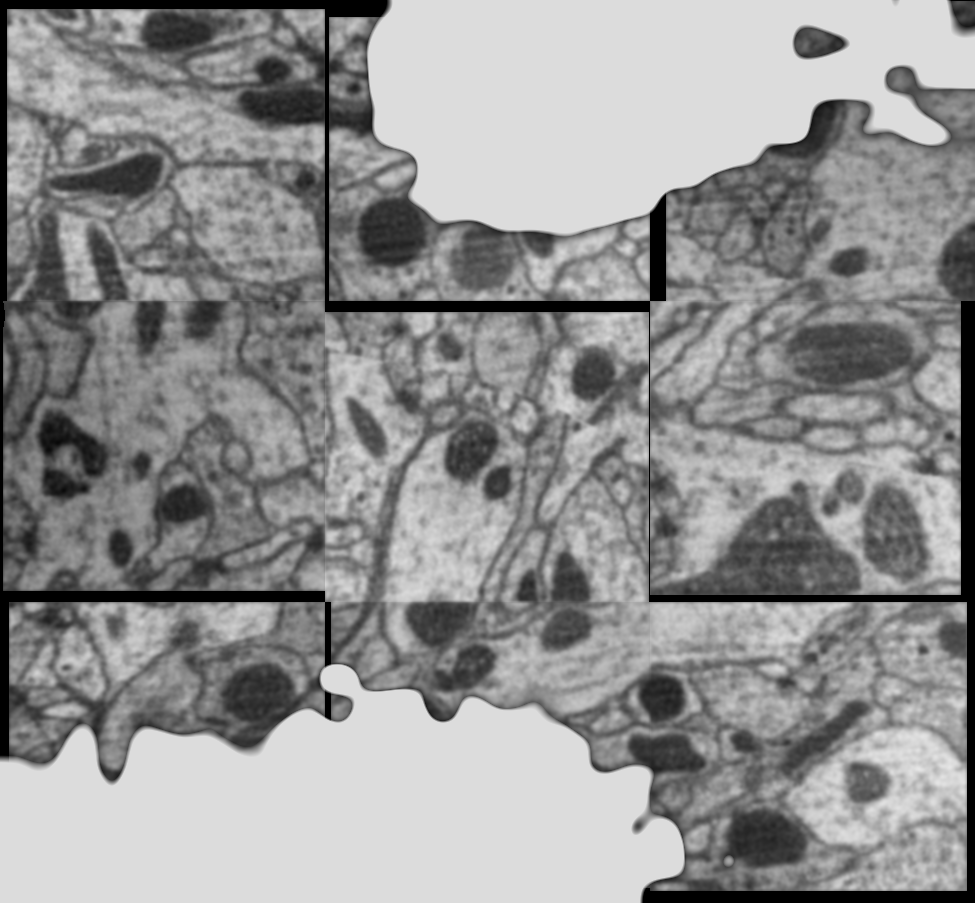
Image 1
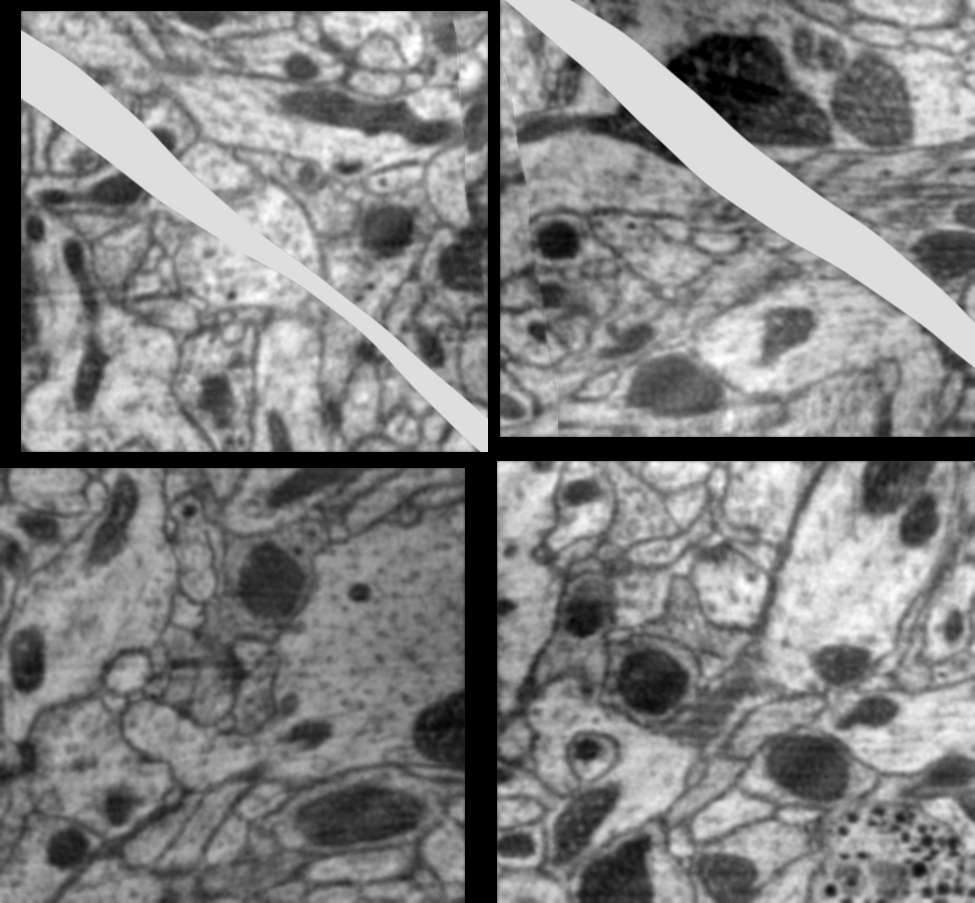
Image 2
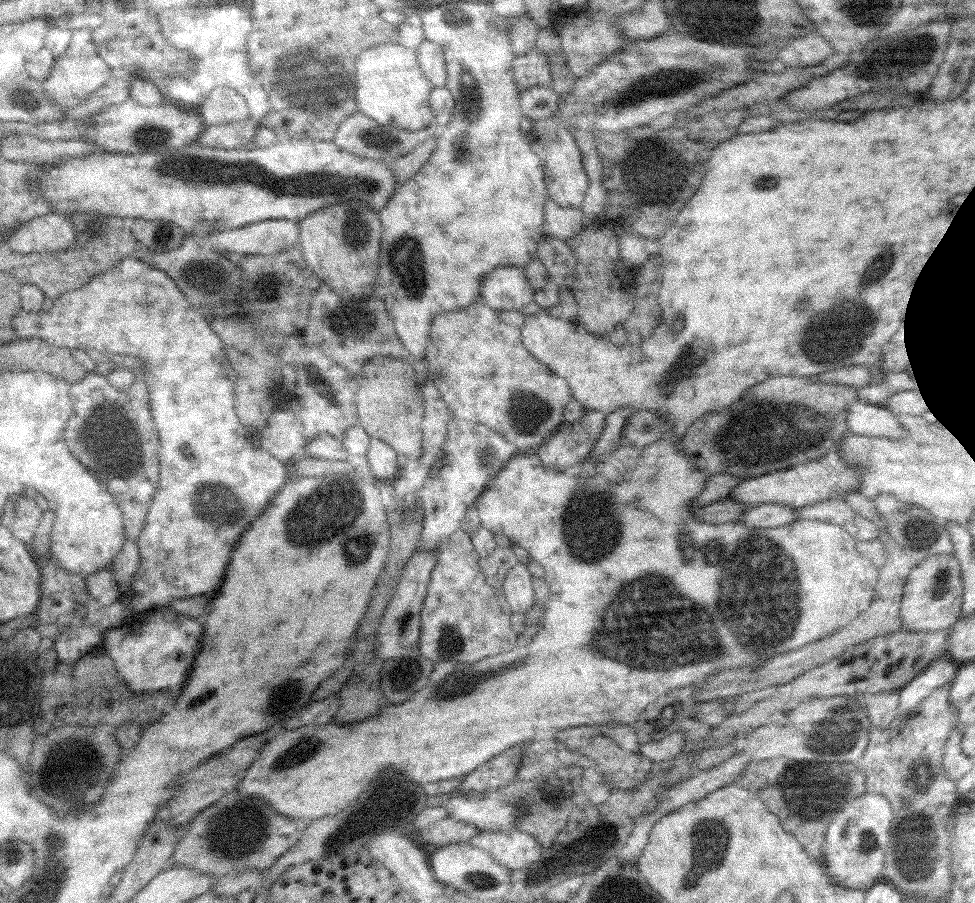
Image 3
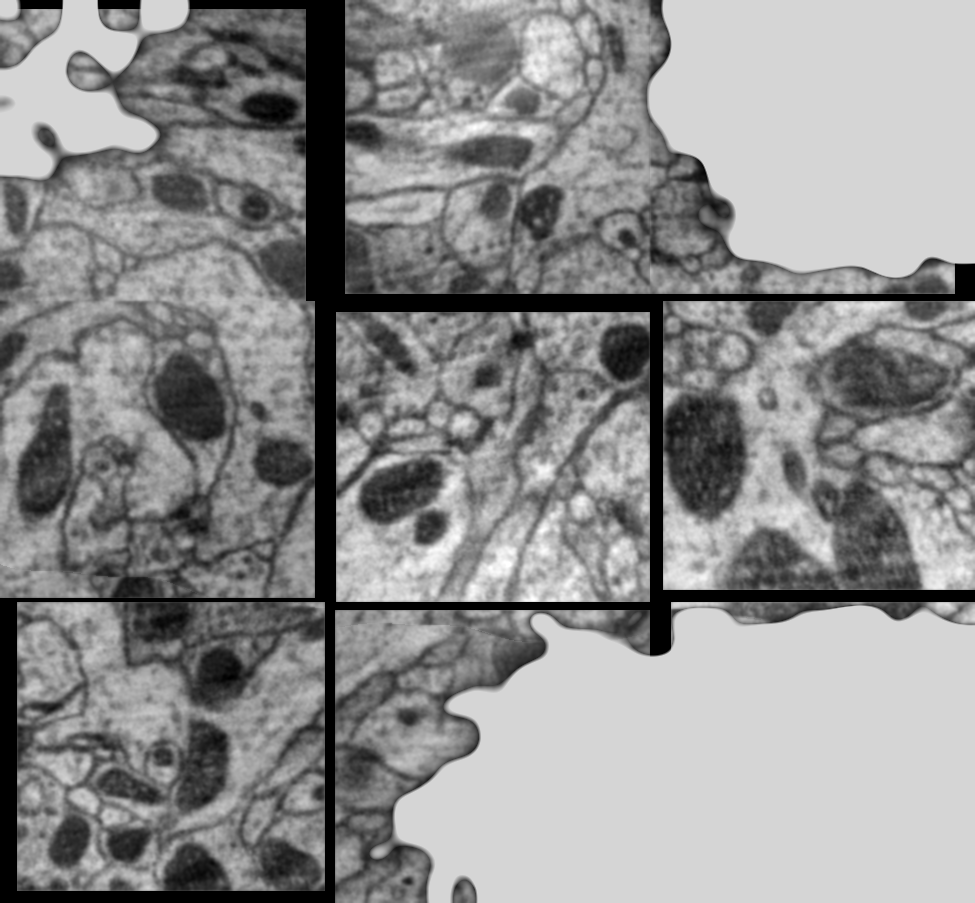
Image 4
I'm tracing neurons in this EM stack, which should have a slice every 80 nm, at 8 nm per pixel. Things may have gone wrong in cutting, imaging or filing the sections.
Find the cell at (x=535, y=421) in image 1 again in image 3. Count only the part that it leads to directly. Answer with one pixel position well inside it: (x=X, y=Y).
(x=382, y=458)

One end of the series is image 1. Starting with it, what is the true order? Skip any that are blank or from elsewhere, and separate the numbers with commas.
1, 2, 3, 4

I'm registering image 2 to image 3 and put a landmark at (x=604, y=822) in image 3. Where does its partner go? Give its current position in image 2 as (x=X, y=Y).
(x=644, y=316)

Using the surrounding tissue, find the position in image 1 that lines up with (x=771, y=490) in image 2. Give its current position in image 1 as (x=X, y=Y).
(x=360, y=496)

